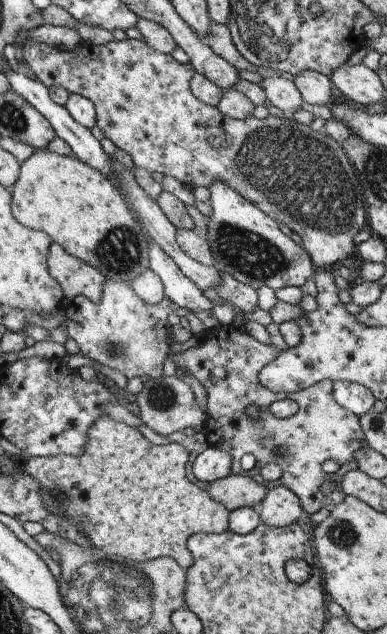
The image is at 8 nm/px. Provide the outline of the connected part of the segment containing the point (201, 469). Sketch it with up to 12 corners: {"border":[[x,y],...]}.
{"border":[[210,446],[193,475],[211,484],[232,473],[229,452]]}

